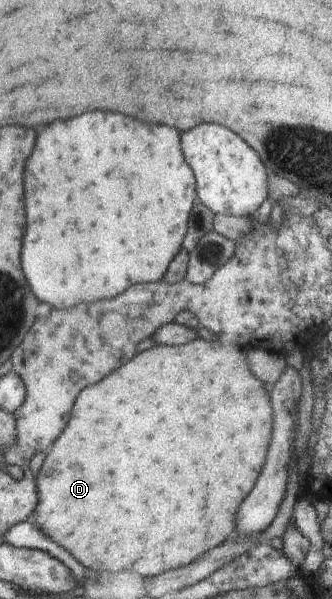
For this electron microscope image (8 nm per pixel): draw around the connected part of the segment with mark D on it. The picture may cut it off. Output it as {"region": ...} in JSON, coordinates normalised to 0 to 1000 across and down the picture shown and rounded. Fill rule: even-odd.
{"region":[[[593,564],[575,574],[554,576],[473,574],[461,583],[410,589],[407,596],[346,616],[310,636],[253,648],[226,666],[196,718],[160,740],[157,748],[139,753],[142,763],[111,790],[114,843],[96,858],[105,868],[102,876],[123,883],[154,905],[196,917],[262,952],[334,958],[386,955],[431,963],[467,962],[566,943],[611,923],[666,912],[708,895],[705,865],[714,850],[762,818],[786,791],[807,753],[804,723],[816,733],[816,673],[804,669],[804,656],[792,653],[786,639],[768,633],[762,623],[753,623],[753,613],[732,593],[738,589],[720,586],[714,579],[672,576],[651,566],[617,569]],[[551,679],[563,679],[557,686],[575,686],[575,693],[593,696],[599,710],[551,706]],[[334,830],[358,833],[352,840],[358,860],[334,860]]]}

